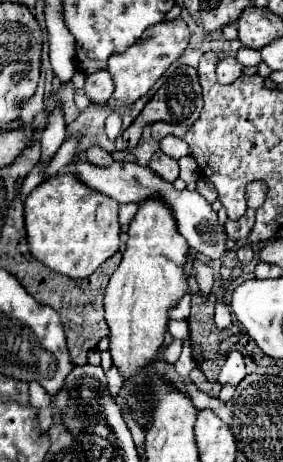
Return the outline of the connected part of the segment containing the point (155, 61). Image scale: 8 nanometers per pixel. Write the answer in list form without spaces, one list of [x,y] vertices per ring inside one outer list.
[[[182,18],[172,20],[172,22],[164,20],[160,24],[150,26],[142,34],[140,42],[130,46],[124,54],[114,54],[108,60],[108,72],[114,78],[116,90],[114,90],[112,98],[106,102],[106,106],[116,110],[120,106],[132,106],[136,100],[140,100],[156,84],[156,80],[170,68],[170,64],[180,58],[180,54],[188,46],[188,40],[190,40],[190,30]]]

